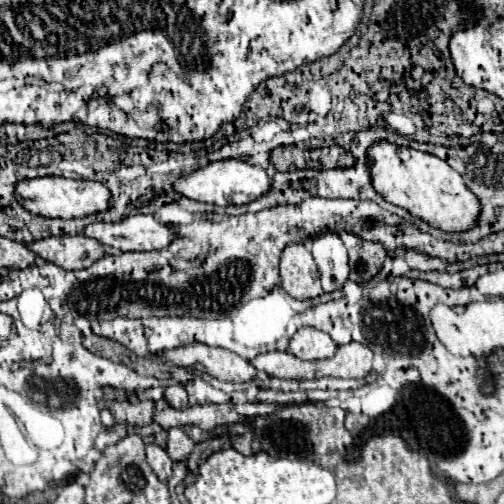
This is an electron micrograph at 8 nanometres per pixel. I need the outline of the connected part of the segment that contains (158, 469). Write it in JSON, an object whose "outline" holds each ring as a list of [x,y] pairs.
{"outline":[[[148,444],[146,446],[146,456],[148,456],[148,464],[154,470],[154,474],[162,482],[168,482],[170,476],[172,476],[172,460],[170,460],[168,452],[164,448],[160,448],[158,444]]]}

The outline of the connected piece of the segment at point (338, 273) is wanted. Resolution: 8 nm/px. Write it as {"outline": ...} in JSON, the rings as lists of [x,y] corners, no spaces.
{"outline":[[[324,232],[312,240],[312,254],[318,264],[324,292],[340,290],[348,280],[348,252],[336,232]]]}

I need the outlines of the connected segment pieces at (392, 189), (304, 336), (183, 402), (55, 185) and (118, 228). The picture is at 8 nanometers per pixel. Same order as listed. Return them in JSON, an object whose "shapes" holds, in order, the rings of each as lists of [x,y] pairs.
{"shapes":[[[[378,142],[368,150],[368,156],[372,184],[390,204],[408,210],[412,216],[444,232],[466,232],[476,226],[482,204],[476,194],[468,190],[464,178],[444,160],[414,148],[400,148],[390,142]]],[[[300,328],[290,340],[290,352],[300,360],[324,360],[336,354],[332,338],[316,328]]],[[[180,384],[168,386],[168,388],[164,390],[164,400],[166,400],[168,406],[172,406],[172,408],[178,408],[178,410],[188,408],[188,394],[186,394],[186,390],[184,390]]],[[[44,176],[34,180],[22,180],[20,186],[16,186],[16,200],[32,214],[44,216],[44,218],[84,218],[96,212],[106,212],[112,208],[112,194],[110,190],[100,182],[90,180],[66,180],[60,176]]],[[[144,214],[126,218],[124,222],[116,224],[104,224],[104,222],[92,224],[88,226],[88,230],[84,230],[84,236],[96,238],[114,254],[118,254],[118,250],[120,252],[162,250],[170,246],[172,240],[176,240],[176,232],[172,226],[162,224],[160,220]]]]}

